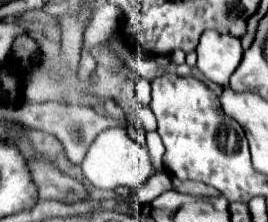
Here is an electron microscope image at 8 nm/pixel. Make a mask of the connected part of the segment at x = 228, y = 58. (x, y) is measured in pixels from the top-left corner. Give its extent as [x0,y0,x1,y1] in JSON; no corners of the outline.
[196,30,244,86]

